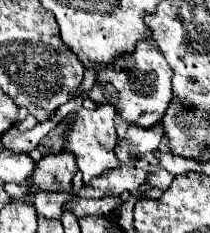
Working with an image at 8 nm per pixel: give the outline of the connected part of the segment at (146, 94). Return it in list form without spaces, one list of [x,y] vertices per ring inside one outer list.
[[[140,41],[132,53],[124,53],[110,61],[106,67],[96,69],[96,83],[112,83],[118,97],[108,97],[108,101],[118,109],[120,117],[128,125],[152,127],[156,125],[172,101],[172,71],[160,49],[150,41]]]

